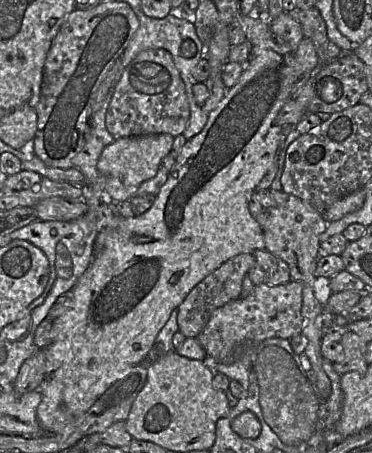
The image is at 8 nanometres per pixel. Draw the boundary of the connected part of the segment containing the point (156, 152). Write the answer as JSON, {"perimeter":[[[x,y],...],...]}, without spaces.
{"perimeter":[[[149,134],[120,138],[106,146],[97,163],[97,170],[105,179],[105,191],[113,201],[130,200],[139,186],[156,176],[162,159],[172,150],[174,137],[170,134]]]}

